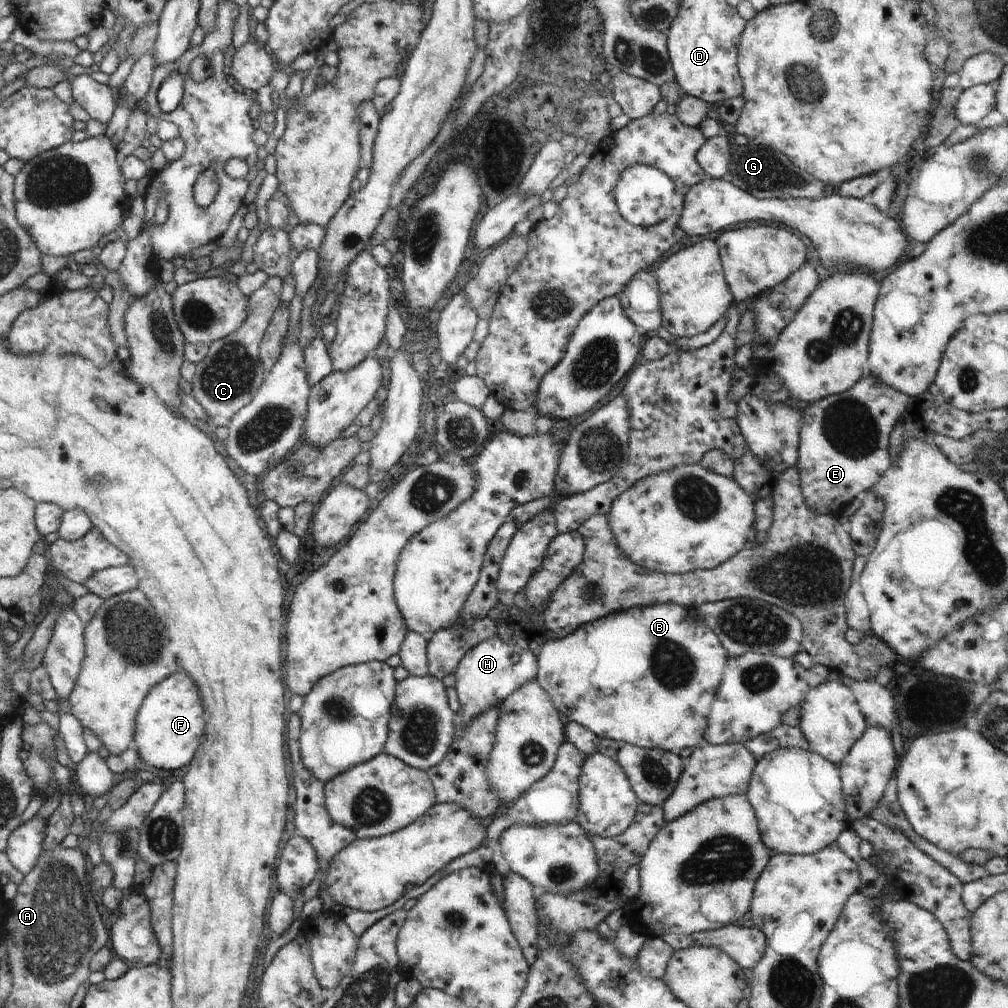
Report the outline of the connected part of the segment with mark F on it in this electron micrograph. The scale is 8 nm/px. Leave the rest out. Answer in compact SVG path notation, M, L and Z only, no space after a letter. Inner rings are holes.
M175 672L150 688L140 705L134 722L136 752L154 768L176 770L188 766L202 744L204 736L204 704L196 684L184 672Z

